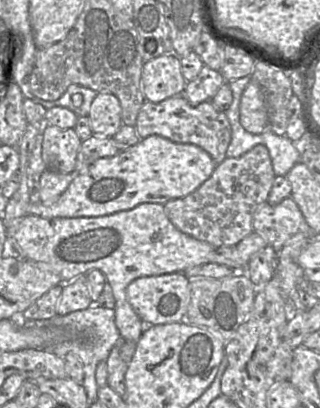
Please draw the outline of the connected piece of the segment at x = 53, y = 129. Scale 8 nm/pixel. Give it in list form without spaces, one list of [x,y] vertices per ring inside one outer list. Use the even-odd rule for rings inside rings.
[[[48,125],[42,139],[42,159],[47,170],[74,173],[81,143],[74,129]]]

